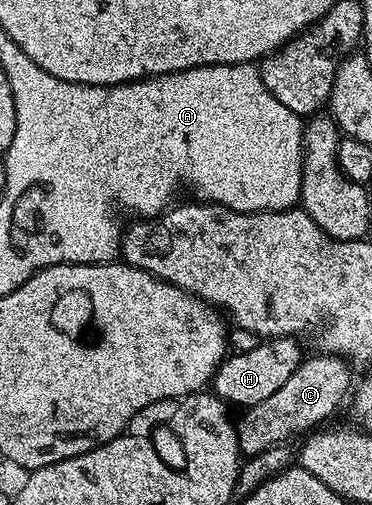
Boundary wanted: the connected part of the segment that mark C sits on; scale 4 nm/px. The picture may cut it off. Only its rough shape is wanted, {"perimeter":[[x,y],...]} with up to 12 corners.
{"perimeter":[[346,358],[299,360],[237,418],[249,459],[326,420],[352,389]]}

